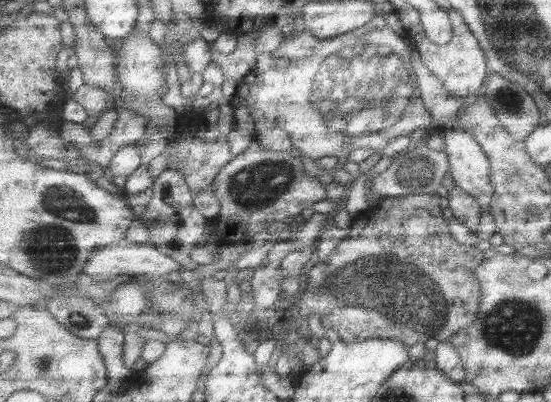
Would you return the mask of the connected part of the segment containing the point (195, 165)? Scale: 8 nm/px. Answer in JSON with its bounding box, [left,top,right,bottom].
[170,110,234,198]

